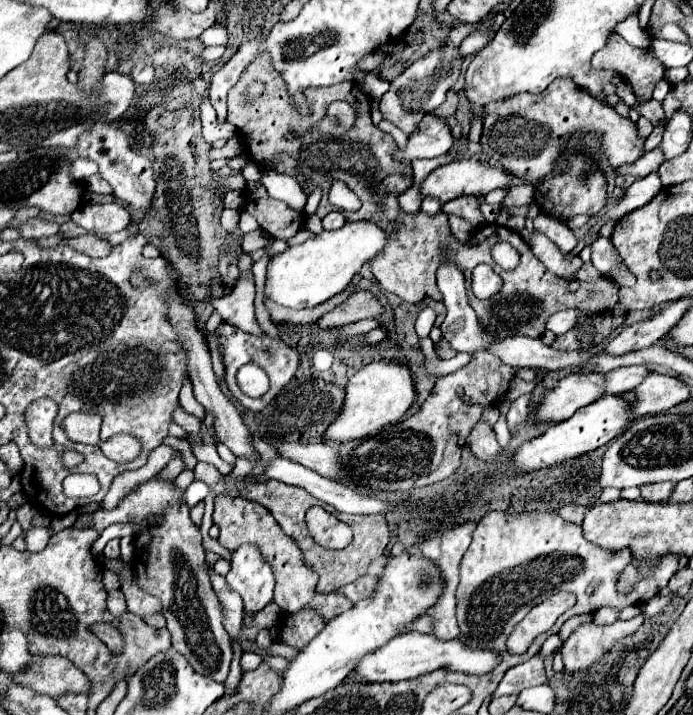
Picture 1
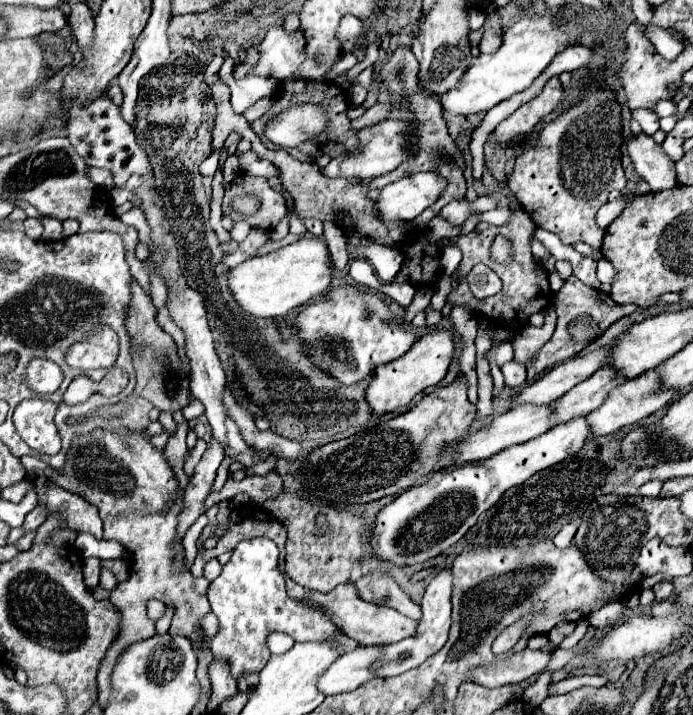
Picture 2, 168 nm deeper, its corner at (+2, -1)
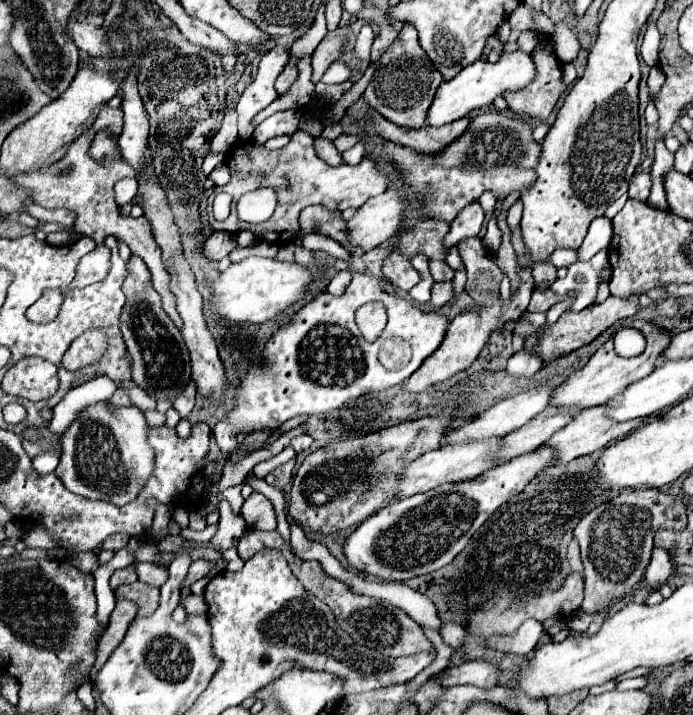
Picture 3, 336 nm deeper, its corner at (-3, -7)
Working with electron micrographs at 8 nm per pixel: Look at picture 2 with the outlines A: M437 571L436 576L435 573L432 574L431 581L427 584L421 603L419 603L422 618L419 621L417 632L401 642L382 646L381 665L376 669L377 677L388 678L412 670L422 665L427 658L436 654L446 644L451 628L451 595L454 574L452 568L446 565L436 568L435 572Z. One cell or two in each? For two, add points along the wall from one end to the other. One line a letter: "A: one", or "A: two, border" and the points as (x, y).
A: one

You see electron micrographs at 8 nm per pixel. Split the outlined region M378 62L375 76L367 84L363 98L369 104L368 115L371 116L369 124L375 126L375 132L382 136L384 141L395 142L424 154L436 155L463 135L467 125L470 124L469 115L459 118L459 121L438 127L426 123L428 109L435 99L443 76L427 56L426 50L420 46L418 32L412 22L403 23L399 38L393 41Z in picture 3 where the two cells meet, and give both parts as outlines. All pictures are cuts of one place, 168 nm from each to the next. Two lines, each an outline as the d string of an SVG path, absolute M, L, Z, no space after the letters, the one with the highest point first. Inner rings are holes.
M405 21L403 23L399 38L393 41L378 62L375 76L371 78L371 82L367 84L363 92L365 102L397 126L412 129L421 129L427 126L427 112L435 99L435 93L443 76L427 56L426 50L420 46L418 32L412 22Z
M371 107L368 109L368 115L371 116L369 124L375 126L375 132L382 136L384 141L395 142L395 144L407 146L424 154L438 154L463 135L467 125L470 124L469 115L467 115L459 118L459 121L453 121L443 126L427 125L421 129L405 128L388 121L377 110Z

